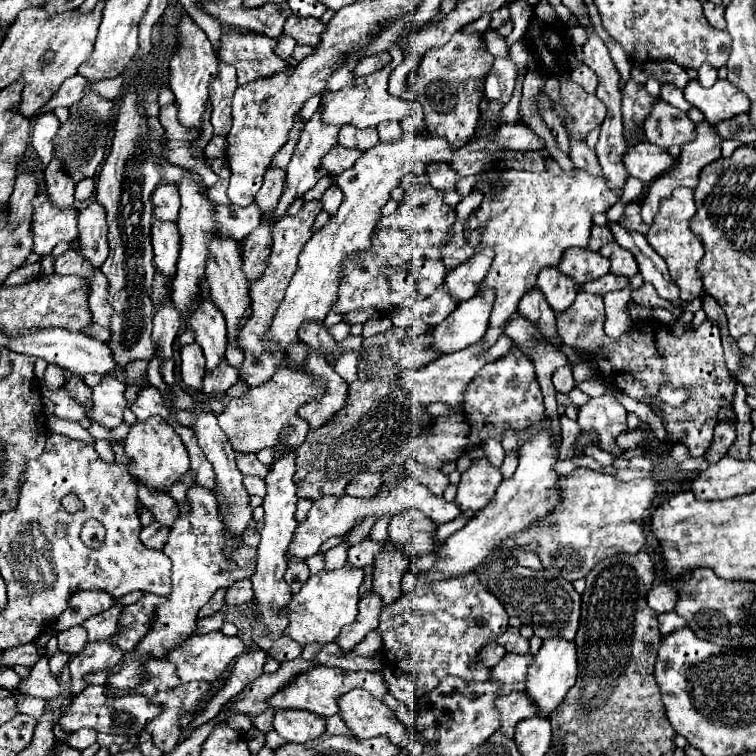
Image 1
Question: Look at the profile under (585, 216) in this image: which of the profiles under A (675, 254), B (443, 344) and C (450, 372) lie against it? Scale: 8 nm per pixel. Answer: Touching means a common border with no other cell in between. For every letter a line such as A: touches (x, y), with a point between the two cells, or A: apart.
A: apart
B: touches (490, 311)
C: touches (490, 345)

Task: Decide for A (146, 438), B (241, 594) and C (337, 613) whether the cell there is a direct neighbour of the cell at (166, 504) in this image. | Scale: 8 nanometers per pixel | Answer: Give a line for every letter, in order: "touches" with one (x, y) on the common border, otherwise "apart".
A: touches (151, 490)
B: apart
C: apart

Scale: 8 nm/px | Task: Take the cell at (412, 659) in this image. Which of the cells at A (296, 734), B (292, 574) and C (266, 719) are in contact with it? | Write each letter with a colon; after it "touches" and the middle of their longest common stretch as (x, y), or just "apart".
A: apart
B: apart
C: apart

